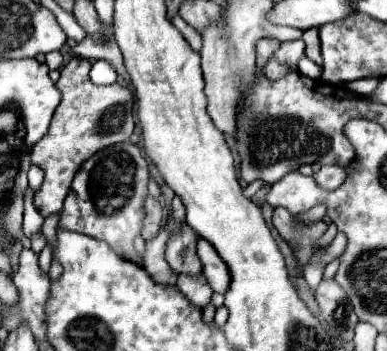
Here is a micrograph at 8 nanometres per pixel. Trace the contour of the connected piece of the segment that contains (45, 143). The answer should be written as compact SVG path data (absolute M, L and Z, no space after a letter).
M78 57L70 59L70 63L60 71L56 89L60 91L62 101L54 111L48 133L30 151L32 165L38 165L44 171L44 181L34 195L34 207L42 217L58 215L62 211L62 203L70 191L72 177L84 159L90 159L104 147L128 141L134 131L132 91L118 83L106 87L94 85L88 77L88 71L90 61Z

